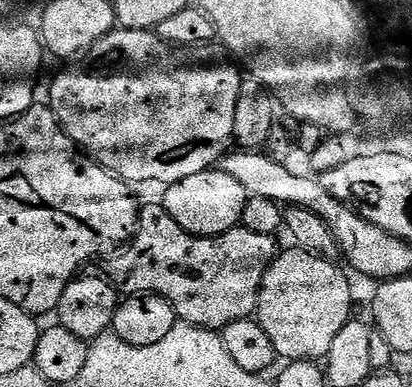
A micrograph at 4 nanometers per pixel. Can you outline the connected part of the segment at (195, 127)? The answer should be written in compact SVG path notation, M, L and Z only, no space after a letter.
M124 28L110 32L108 36L101 38L101 42L94 44L91 51L86 53L82 59L64 67L67 68L64 72L56 74L55 81L51 84L51 101L49 101L51 113L55 115L57 122L63 128L63 133L73 141L76 148L90 156L102 168L108 168L110 172L115 173L122 180L128 181L132 185L160 184L160 186L166 186L181 182L181 178L193 178L193 174L201 174L214 169L223 157L228 155L235 138L233 117L237 114L237 98L243 88L243 80L241 75L239 76L240 69L234 63L231 63L232 65L214 64L213 61L206 60L203 56L195 55L199 54L185 48L177 48L166 44L151 30L138 32L137 30Z

